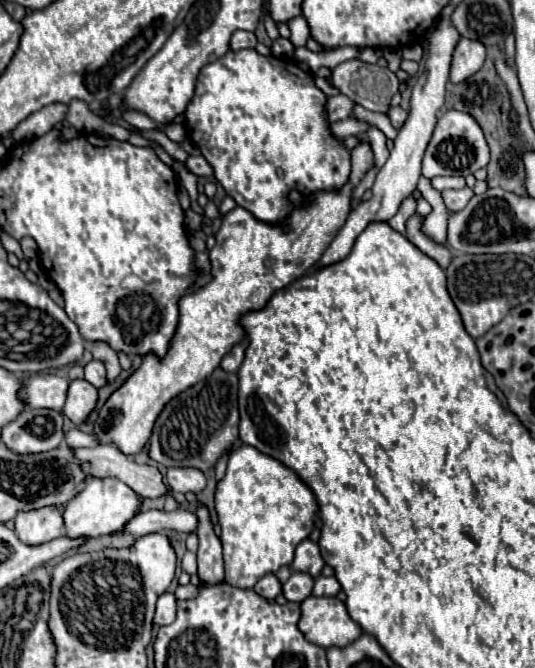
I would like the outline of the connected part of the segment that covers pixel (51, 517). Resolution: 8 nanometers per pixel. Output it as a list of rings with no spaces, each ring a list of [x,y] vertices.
[[[54,507],[18,513],[16,515],[16,535],[26,545],[42,545],[46,541],[58,539],[64,535],[62,515]]]

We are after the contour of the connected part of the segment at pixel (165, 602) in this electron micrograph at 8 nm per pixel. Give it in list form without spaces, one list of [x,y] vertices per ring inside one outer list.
[[[164,593],[158,597],[158,603],[156,603],[156,617],[154,617],[154,623],[156,625],[170,625],[176,617],[176,595],[174,593]]]

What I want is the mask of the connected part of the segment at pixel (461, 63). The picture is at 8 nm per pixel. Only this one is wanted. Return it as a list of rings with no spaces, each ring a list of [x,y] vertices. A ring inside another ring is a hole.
[[[460,37],[450,65],[450,81],[460,83],[466,77],[474,75],[486,57],[486,47],[480,41],[470,41],[466,37]]]

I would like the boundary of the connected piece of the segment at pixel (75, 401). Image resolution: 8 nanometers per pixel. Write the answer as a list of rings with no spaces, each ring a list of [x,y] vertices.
[[[84,379],[80,381],[70,381],[68,389],[68,399],[64,405],[64,415],[74,423],[82,425],[90,417],[90,413],[98,405],[98,391]]]

